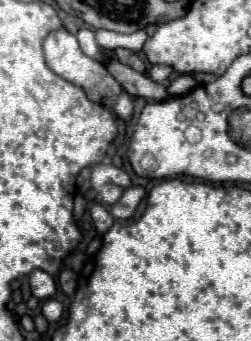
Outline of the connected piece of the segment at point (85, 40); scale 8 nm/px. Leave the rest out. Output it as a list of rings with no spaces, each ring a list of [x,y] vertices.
[[[80,29],[77,33],[77,40],[80,43],[80,48],[88,57],[91,57],[99,62],[107,62],[111,57],[99,48],[96,41],[96,32],[89,29]]]

